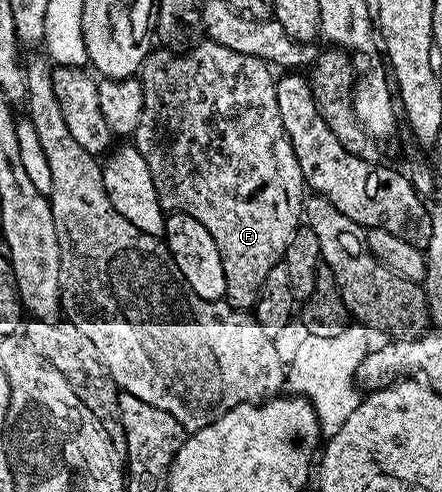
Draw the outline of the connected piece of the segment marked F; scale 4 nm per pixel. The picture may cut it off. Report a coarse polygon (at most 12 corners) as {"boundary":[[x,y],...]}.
{"boundary":[[207,39],[140,66],[158,203],[255,306],[306,186],[268,62]]}

